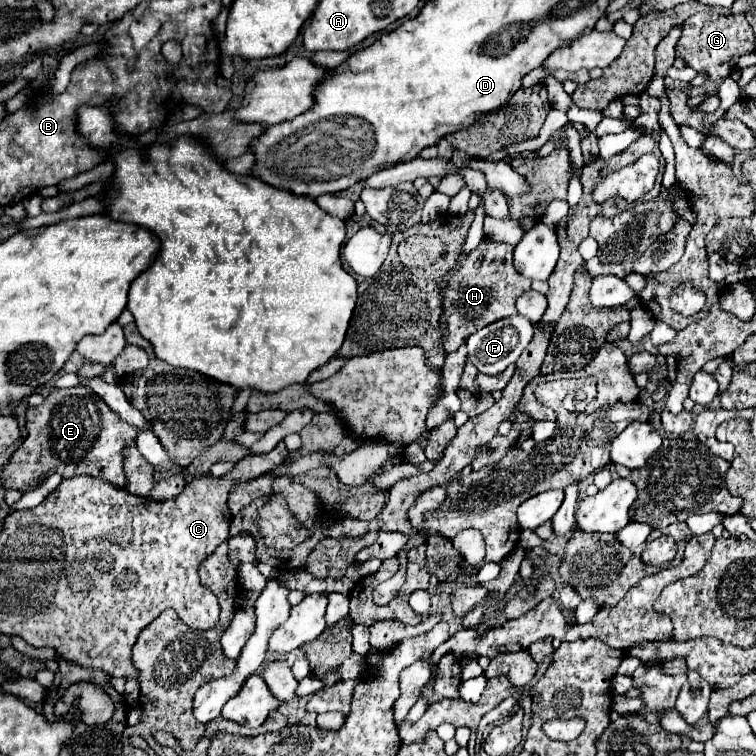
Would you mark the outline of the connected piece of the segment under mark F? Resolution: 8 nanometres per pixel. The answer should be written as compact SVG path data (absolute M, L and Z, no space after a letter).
M514 315L514 317L506 317L500 319L492 325L486 325L484 329L480 329L478 333L474 333L468 341L468 359L476 365L476 369L480 373L486 375L498 375L502 373L502 369L506 369L510 363L516 363L518 357L522 355L522 351L526 349L526 345L532 341L532 333L534 333L534 325L530 321L526 321L526 317Z

